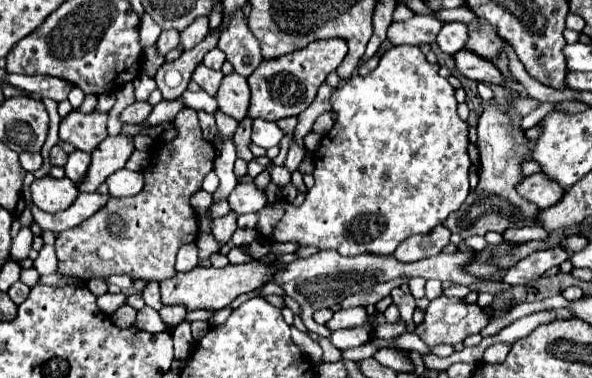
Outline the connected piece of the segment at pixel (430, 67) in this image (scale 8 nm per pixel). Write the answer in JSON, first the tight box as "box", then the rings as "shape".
{"box":[259,46,469,256],"shape":[[[395,46],[383,54],[371,74],[351,76],[331,98],[337,120],[313,154],[315,184],[305,194],[303,206],[295,208],[287,200],[267,204],[259,212],[259,234],[273,242],[299,242],[357,256],[365,252],[393,254],[405,238],[443,224],[469,194],[467,124],[457,116],[453,92],[447,78],[439,76],[439,64],[429,64],[417,46]]]}

